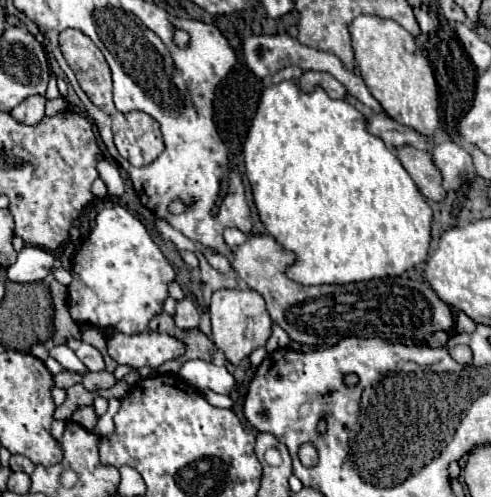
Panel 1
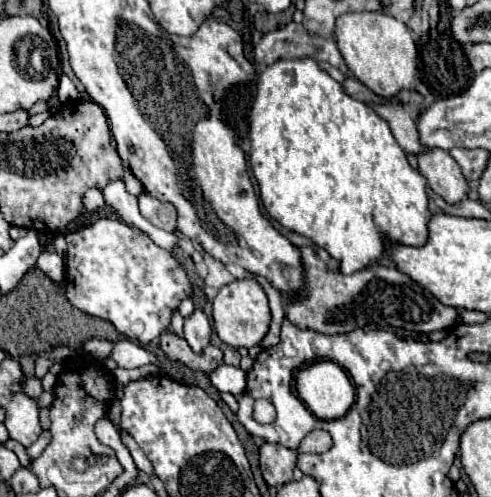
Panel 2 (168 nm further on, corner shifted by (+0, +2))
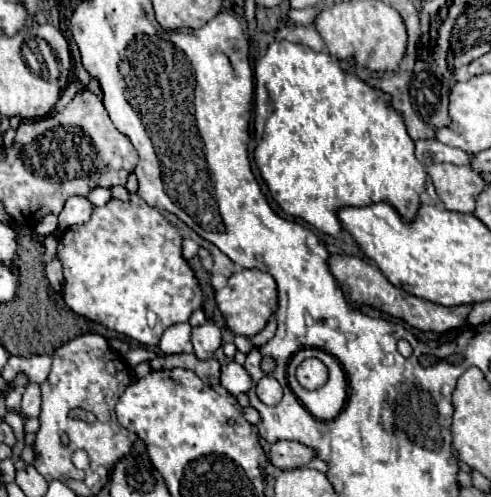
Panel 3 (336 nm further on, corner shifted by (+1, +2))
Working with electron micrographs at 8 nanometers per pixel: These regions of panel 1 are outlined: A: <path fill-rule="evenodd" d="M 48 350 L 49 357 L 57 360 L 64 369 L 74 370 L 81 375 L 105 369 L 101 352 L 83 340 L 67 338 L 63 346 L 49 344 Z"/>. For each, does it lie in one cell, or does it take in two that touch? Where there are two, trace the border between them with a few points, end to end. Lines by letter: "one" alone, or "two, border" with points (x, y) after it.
A: two, border (64, 345), (77, 357), (90, 370)

